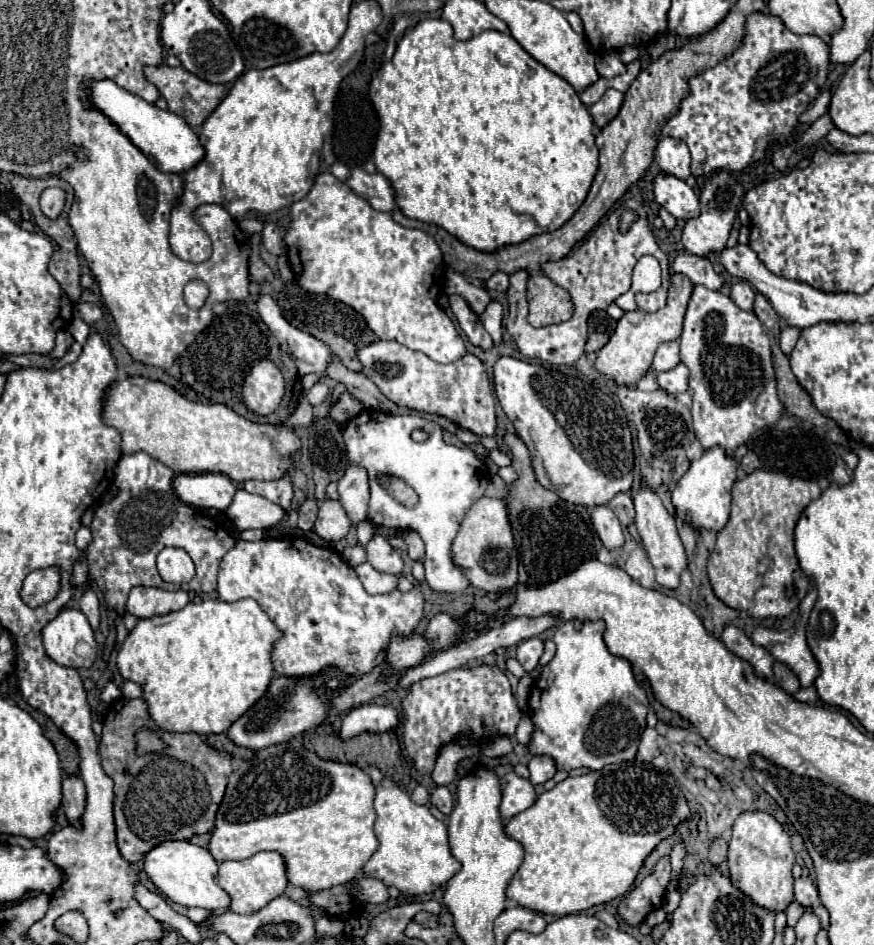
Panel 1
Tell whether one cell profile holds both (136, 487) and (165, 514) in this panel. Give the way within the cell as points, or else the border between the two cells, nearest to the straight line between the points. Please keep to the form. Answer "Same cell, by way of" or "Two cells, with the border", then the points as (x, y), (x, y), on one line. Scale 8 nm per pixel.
Same cell, by way of (144, 508)

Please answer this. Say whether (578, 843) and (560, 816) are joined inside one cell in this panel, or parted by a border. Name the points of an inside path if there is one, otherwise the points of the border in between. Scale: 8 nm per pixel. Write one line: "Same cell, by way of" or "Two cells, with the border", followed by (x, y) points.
Same cell, by way of (570, 830)

